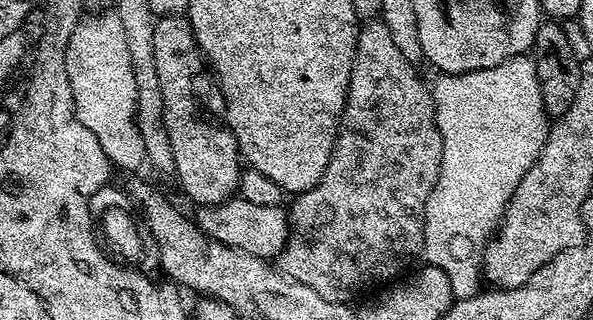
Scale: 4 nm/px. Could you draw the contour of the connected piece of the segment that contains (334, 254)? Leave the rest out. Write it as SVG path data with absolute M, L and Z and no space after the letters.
M369 20L358 29L355 60L349 77L349 91L345 97L345 110L339 119L337 142L333 146L333 155L319 184L315 188L296 195L292 199L293 207L288 207L289 243L285 246L285 251L279 255L280 269L286 274L290 274L295 280L315 288L315 292L319 292L319 296L332 302L352 303L354 301L352 298L359 297L364 290L369 290L372 286L382 285L381 287L384 287L386 284L400 279L414 265L412 262L416 258L420 259L425 253L425 205L435 188L435 180L439 180L439 168L443 160L443 136L437 127L437 108L433 104L430 87L427 82L425 86L424 80L417 75L417 69L418 67L410 62L407 56L403 56L403 52L399 52L391 32L387 32L385 22Z

